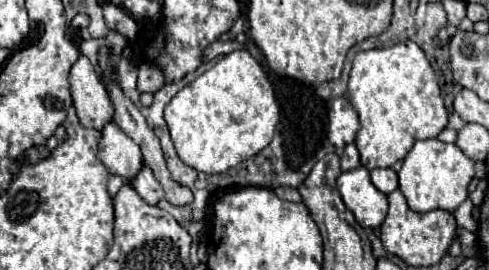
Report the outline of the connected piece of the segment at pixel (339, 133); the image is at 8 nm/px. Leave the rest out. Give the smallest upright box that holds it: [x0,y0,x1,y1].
[327,96,359,148]

